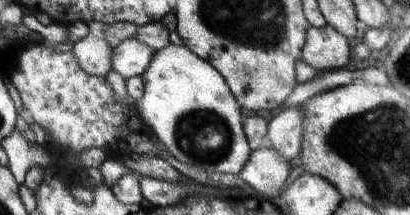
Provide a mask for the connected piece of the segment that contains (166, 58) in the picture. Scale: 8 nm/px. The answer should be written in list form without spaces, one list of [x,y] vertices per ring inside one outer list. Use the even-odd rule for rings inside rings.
[[[169,43],[163,50],[155,52],[141,78],[144,93],[141,100],[136,102],[139,110],[157,138],[177,160],[205,172],[239,174],[243,170],[252,150],[242,127],[240,104],[225,79],[206,60],[183,45]]]

